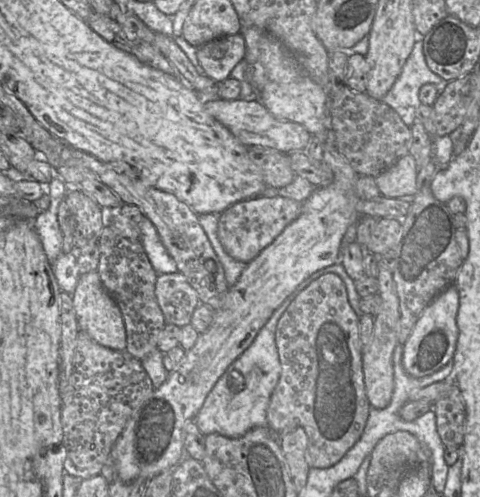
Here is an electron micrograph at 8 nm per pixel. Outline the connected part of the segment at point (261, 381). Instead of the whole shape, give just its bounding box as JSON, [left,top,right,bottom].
[194,262,362,439]

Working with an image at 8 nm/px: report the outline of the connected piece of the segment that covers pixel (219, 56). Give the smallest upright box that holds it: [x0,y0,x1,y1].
[197,33,246,83]

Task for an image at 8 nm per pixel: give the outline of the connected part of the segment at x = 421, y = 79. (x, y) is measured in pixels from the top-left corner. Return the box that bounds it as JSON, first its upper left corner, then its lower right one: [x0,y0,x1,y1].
[381,35,448,128]

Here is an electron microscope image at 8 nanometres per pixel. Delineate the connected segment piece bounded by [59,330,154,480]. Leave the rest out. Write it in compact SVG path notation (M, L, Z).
M79 330L68 392L60 394L61 425L66 456L64 473L81 480L101 473L128 419L154 391L141 361L125 351L114 351L94 342Z

